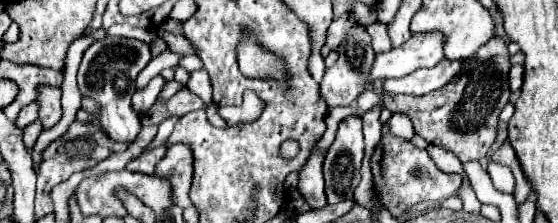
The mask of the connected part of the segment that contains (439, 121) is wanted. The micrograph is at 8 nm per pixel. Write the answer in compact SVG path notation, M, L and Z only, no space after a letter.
M496 35L486 45L482 45L478 53L474 53L468 61L462 63L462 71L452 85L446 85L444 89L432 91L424 97L412 95L384 97L384 107L388 107L392 113L406 113L412 119L418 135L422 135L426 141L434 145L440 145L442 149L452 151L460 161L464 163L470 159L480 161L486 157L490 145L494 143L498 115L510 101L508 71L510 55L506 39Z

